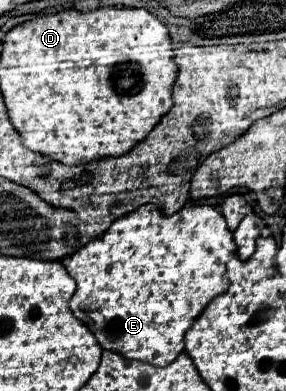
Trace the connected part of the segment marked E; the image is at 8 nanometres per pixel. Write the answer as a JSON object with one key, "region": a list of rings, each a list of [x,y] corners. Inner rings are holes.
{"region":[[[143,205],[139,207],[137,211],[117,219],[109,231],[99,237],[99,239],[93,239],[91,243],[87,243],[83,249],[79,249],[71,261],[69,261],[69,275],[77,281],[77,291],[75,295],[71,297],[69,301],[69,307],[73,313],[81,311],[81,305],[85,311],[99,311],[103,313],[105,317],[105,329],[103,331],[95,331],[95,339],[99,341],[99,345],[107,351],[115,351],[119,355],[123,355],[125,359],[137,359],[137,361],[147,361],[155,367],[165,367],[167,363],[173,363],[173,359],[177,359],[177,355],[183,351],[183,337],[185,337],[185,331],[191,329],[193,321],[203,313],[203,309],[207,307],[207,303],[211,303],[211,299],[215,299],[215,295],[221,295],[223,291],[227,291],[227,277],[225,277],[225,265],[227,265],[227,259],[237,251],[235,247],[235,241],[233,241],[233,233],[227,229],[227,223],[221,215],[219,209],[211,207],[211,205],[187,205],[183,207],[179,213],[167,217],[163,215],[159,209],[153,209],[149,205]]]}

